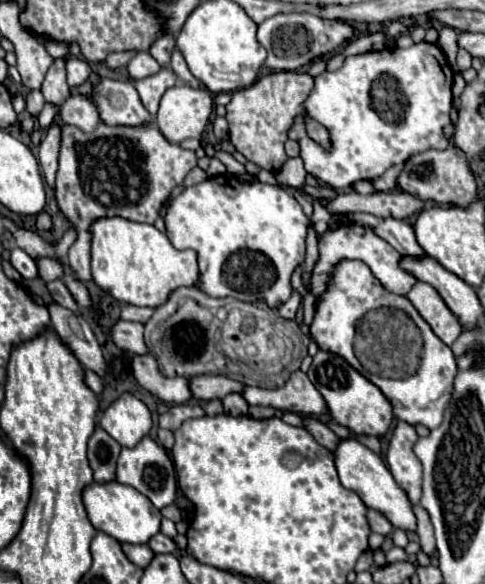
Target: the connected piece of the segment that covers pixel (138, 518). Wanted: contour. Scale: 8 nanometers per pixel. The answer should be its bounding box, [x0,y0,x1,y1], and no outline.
[82,481,162,545]

